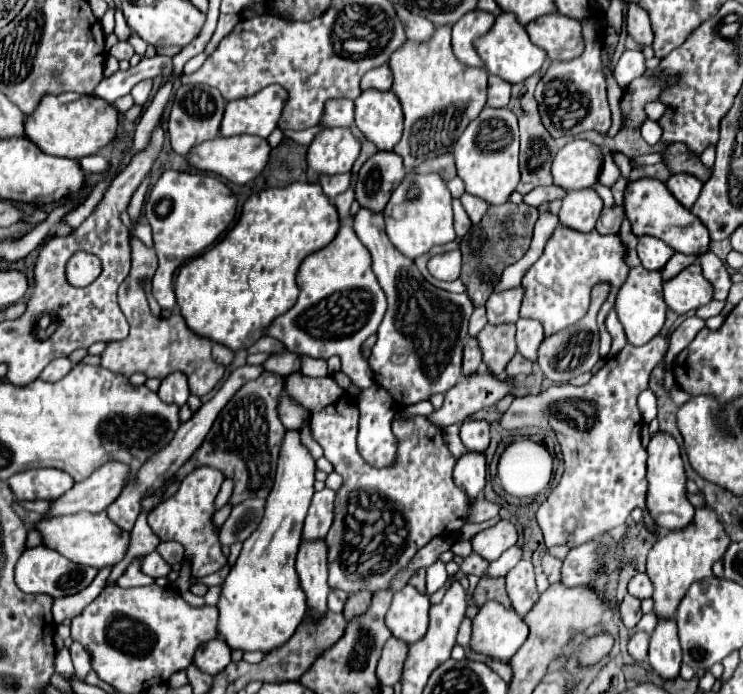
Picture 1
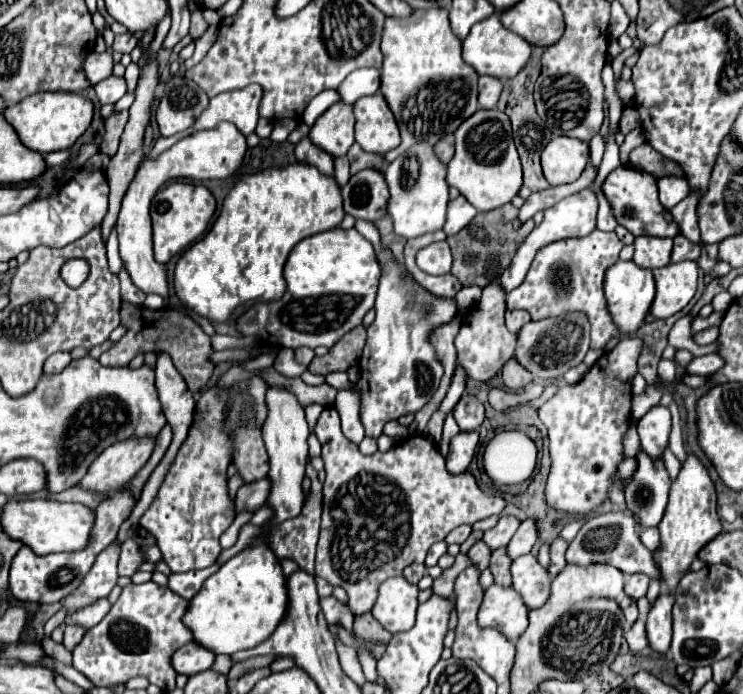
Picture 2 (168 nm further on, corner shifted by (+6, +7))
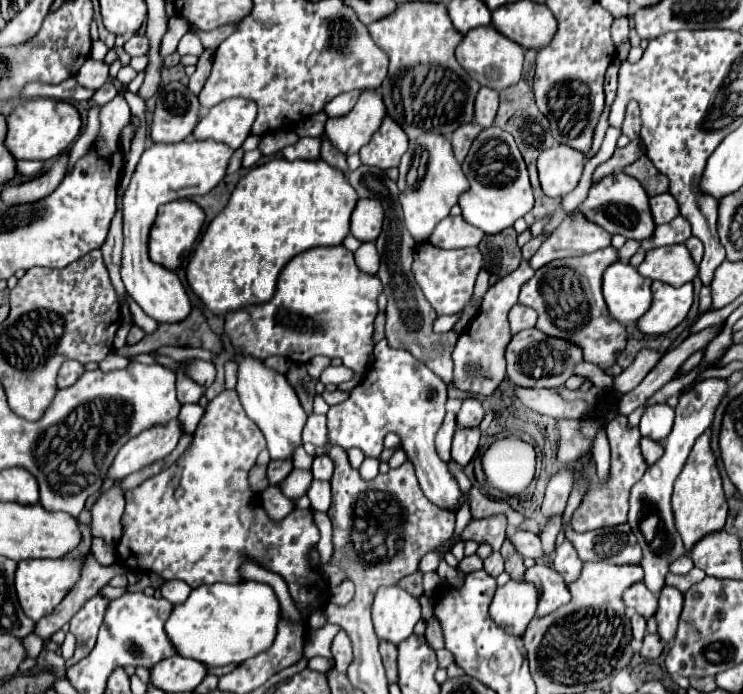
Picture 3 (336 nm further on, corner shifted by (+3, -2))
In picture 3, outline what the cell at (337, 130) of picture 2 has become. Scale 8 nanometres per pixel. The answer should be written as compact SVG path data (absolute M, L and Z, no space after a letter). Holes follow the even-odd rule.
M363 89L361 97L347 117L327 119L325 133L339 151L351 155L371 141L373 133L381 127L385 115L387 109L383 105L381 93L375 89Z

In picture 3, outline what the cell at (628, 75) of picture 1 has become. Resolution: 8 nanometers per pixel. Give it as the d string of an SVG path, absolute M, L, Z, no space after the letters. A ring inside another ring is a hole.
M617 17L617 19L613 21L611 31L613 31L613 41L615 41L617 45L621 45L623 41L627 41L627 39L629 39L629 25L627 25L627 17Z

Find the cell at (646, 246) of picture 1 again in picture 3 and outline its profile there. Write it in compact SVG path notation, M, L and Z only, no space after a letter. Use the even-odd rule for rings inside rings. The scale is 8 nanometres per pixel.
M669 245L647 251L645 261L639 265L639 273L647 279L657 279L673 287L681 287L693 281L697 275L697 265L685 245Z

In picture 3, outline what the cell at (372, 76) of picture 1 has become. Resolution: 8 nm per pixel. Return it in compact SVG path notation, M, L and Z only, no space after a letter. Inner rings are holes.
M357 89L357 91L341 93L341 95L337 95L335 99L331 99L331 101L323 107L323 113L327 111L327 117L341 117L341 115L347 115L347 113L353 109L357 97L359 97L359 89Z

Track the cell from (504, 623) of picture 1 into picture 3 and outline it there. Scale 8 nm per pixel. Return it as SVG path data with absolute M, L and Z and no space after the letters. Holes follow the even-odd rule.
M507 581L503 587L497 587L491 603L491 619L511 631L511 635L523 635L529 621L535 617L539 593L531 581Z

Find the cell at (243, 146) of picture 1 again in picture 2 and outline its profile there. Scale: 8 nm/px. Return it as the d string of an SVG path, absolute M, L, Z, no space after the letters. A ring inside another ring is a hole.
M222 122L220 126L204 132L194 132L180 142L176 142L170 150L162 152L156 160L142 160L130 188L124 194L122 208L118 214L118 242L120 256L130 272L132 282L144 290L146 294L156 292L160 296L168 296L166 284L166 268L154 260L152 254L152 224L150 224L150 202L156 190L170 178L190 178L190 180L224 180L230 178L242 164L244 154L248 150L246 136L236 130L236 126Z

